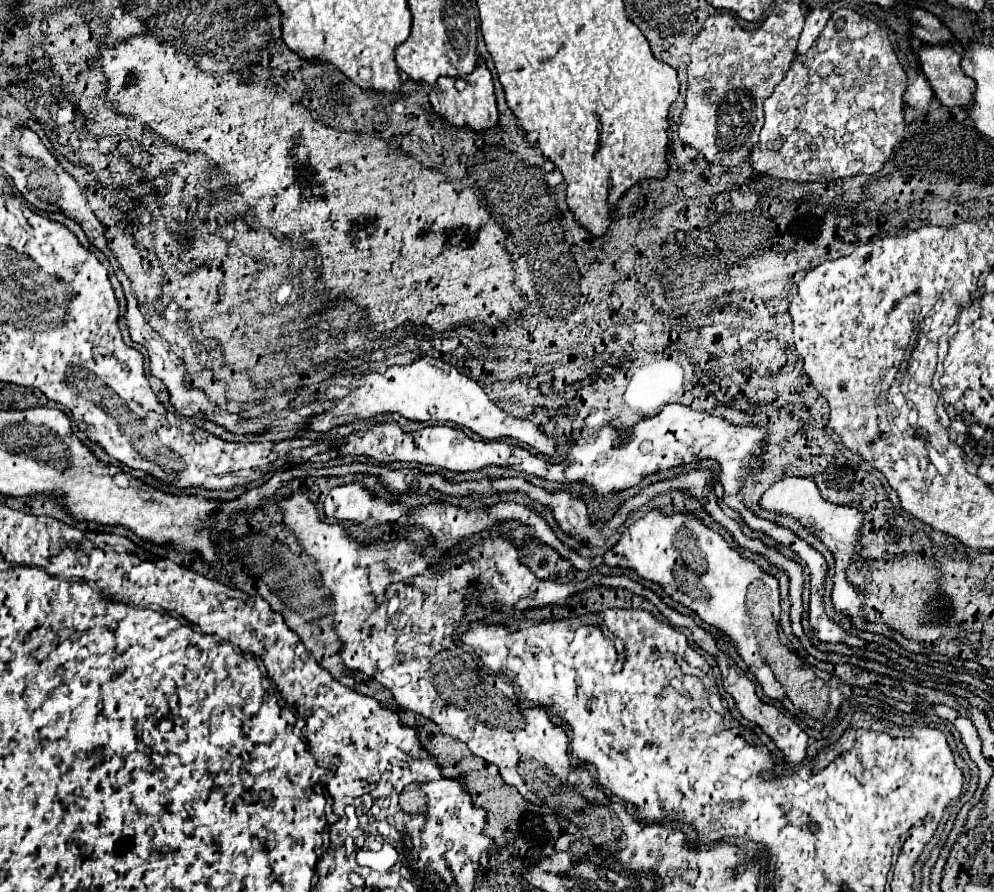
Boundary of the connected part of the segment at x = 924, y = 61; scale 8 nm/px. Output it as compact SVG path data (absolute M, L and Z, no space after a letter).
M949 43L943 45L927 45L919 47L919 65L925 73L935 97L947 107L967 107L973 103L975 81L963 75L961 71L961 55Z

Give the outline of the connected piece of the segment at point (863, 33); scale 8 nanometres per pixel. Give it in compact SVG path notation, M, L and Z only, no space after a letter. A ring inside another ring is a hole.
M837 9L831 15L831 19L827 21L819 39L811 45L811 49L807 53L795 57L795 61L791 63L785 77L773 89L773 95L767 97L767 101L763 103L765 123L763 123L761 133L759 133L759 143L751 149L751 167L757 173L765 173L765 175L779 177L779 179L793 179L793 181L833 181L833 179L851 177L851 175L859 175L859 173L877 173L883 167L883 163L891 157L895 143L903 137L903 131L905 131L905 117L903 117L905 85L907 85L907 77L905 77L905 71L903 71L903 67L901 67L901 63L899 63L899 59L891 47L887 31L857 11Z

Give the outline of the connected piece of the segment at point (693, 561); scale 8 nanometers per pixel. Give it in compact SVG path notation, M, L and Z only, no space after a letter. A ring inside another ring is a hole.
M651 509L639 521L623 529L619 543L611 553L619 555L621 567L631 567L643 579L657 581L675 601L699 613L705 623L721 629L723 635L735 643L739 655L757 677L767 697L781 701L783 707L797 717L799 711L815 719L825 715L829 709L829 687L825 681L813 679L817 683L815 691L799 689L799 685L811 685L799 683L807 675L809 665L787 649L791 643L779 625L779 581L765 573L755 561L745 559L729 547L729 543L695 513L665 515L661 509ZM761 647L773 647L773 651L765 655L761 653Z

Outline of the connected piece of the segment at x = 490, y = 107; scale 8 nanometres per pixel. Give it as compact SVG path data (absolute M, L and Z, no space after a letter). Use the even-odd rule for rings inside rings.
M477 59L473 73L465 77L439 77L439 81L435 83L435 89L431 89L429 93L429 101L433 109L451 125L457 125L457 127L469 125L473 131L481 131L497 125L497 105L493 95L491 73L483 59Z

